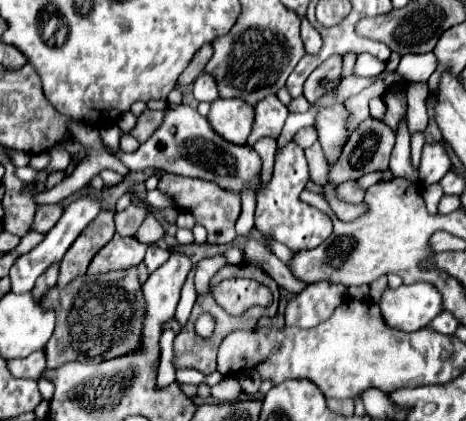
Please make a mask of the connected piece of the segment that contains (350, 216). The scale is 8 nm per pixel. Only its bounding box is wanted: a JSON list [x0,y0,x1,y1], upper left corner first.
[325,184,365,220]

